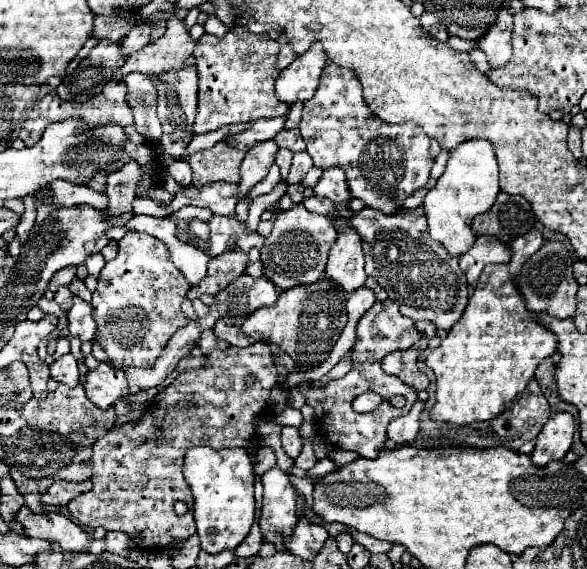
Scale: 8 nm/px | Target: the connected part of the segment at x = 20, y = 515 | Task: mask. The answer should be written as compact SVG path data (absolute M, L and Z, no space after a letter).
M22 507L16 513L16 521L22 525L26 537L46 539L72 553L86 551L92 541L92 537L80 525L54 511L34 513L28 507Z

